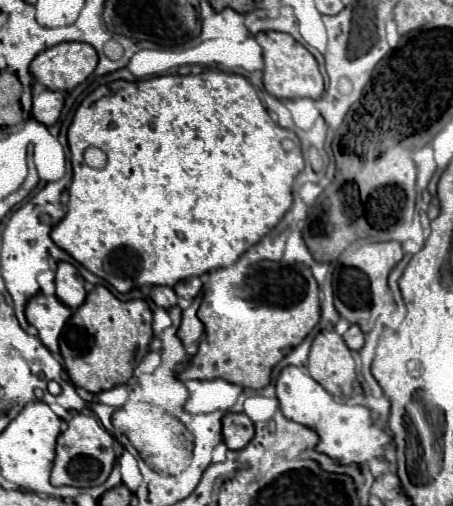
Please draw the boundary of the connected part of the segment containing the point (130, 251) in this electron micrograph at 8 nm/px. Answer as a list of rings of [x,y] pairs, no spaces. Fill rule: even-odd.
[[[207,69],[201,74],[163,74],[153,76],[145,80],[115,80],[111,84],[103,84],[95,88],[77,108],[73,122],[67,132],[69,150],[71,150],[71,164],[73,164],[73,184],[69,188],[69,204],[67,214],[59,226],[51,232],[53,242],[63,248],[67,254],[71,254],[81,266],[85,266],[89,272],[101,276],[107,280],[113,288],[119,292],[129,292],[141,284],[147,286],[175,286],[183,278],[201,276],[215,268],[225,268],[235,264],[235,260],[253,244],[257,244],[267,232],[271,232],[279,220],[285,216],[285,212],[293,204],[293,180],[303,170],[303,156],[301,156],[301,144],[295,132],[285,130],[277,126],[271,116],[267,114],[265,106],[261,104],[257,90],[253,84],[241,76],[241,74],[229,74],[221,70]],[[89,148],[101,148],[107,154],[107,164],[103,168],[89,168],[83,162],[83,152]]]

